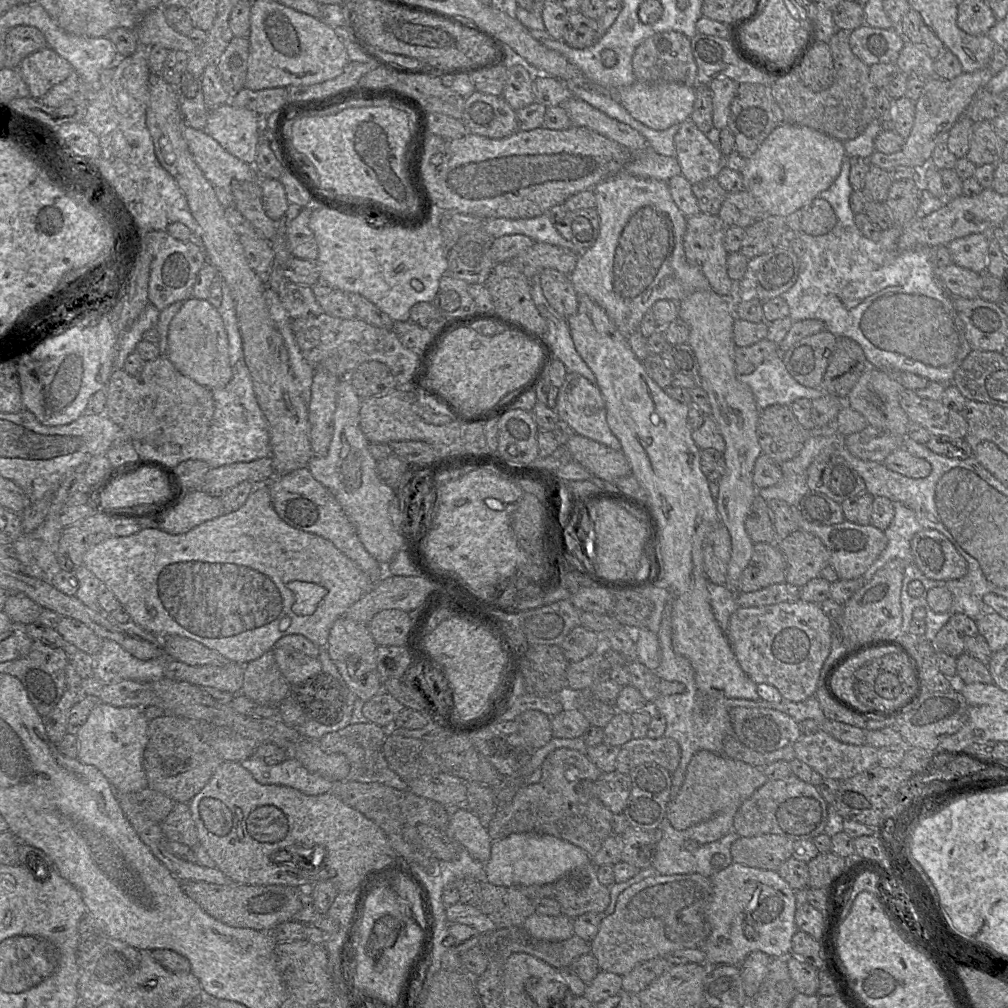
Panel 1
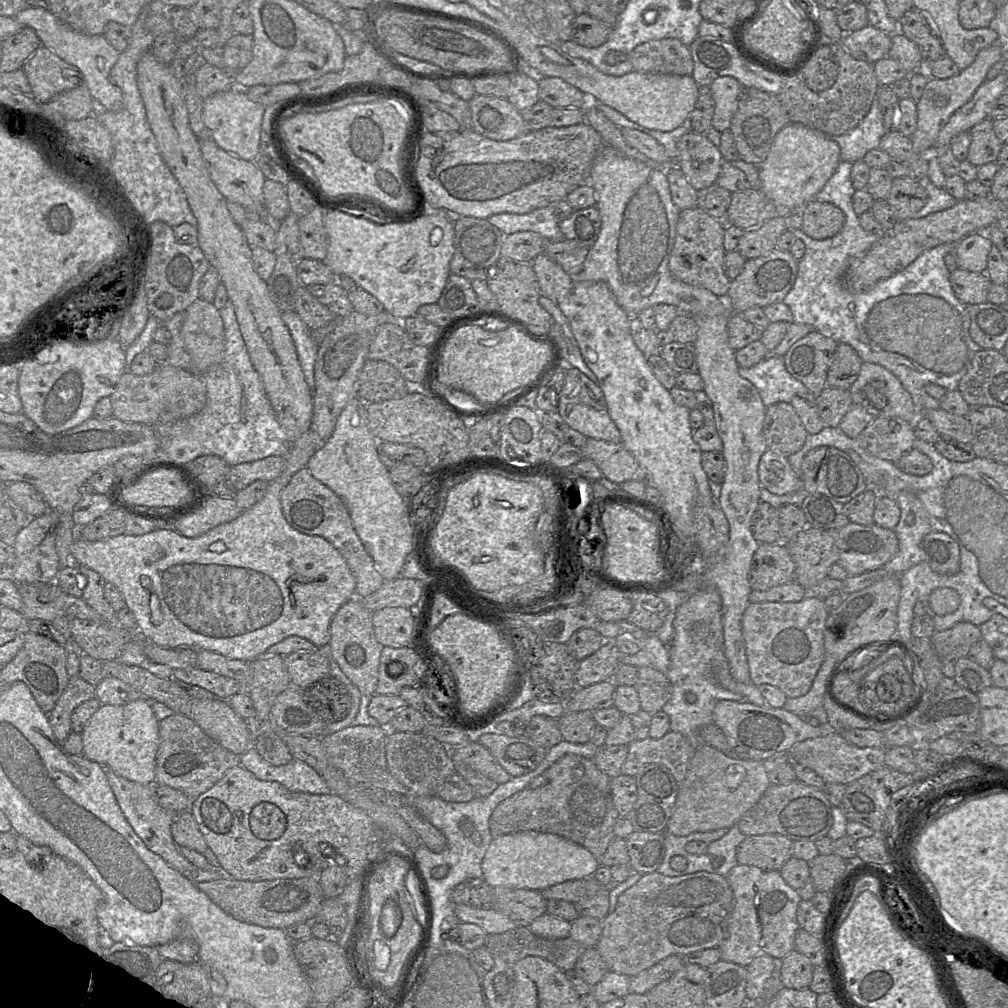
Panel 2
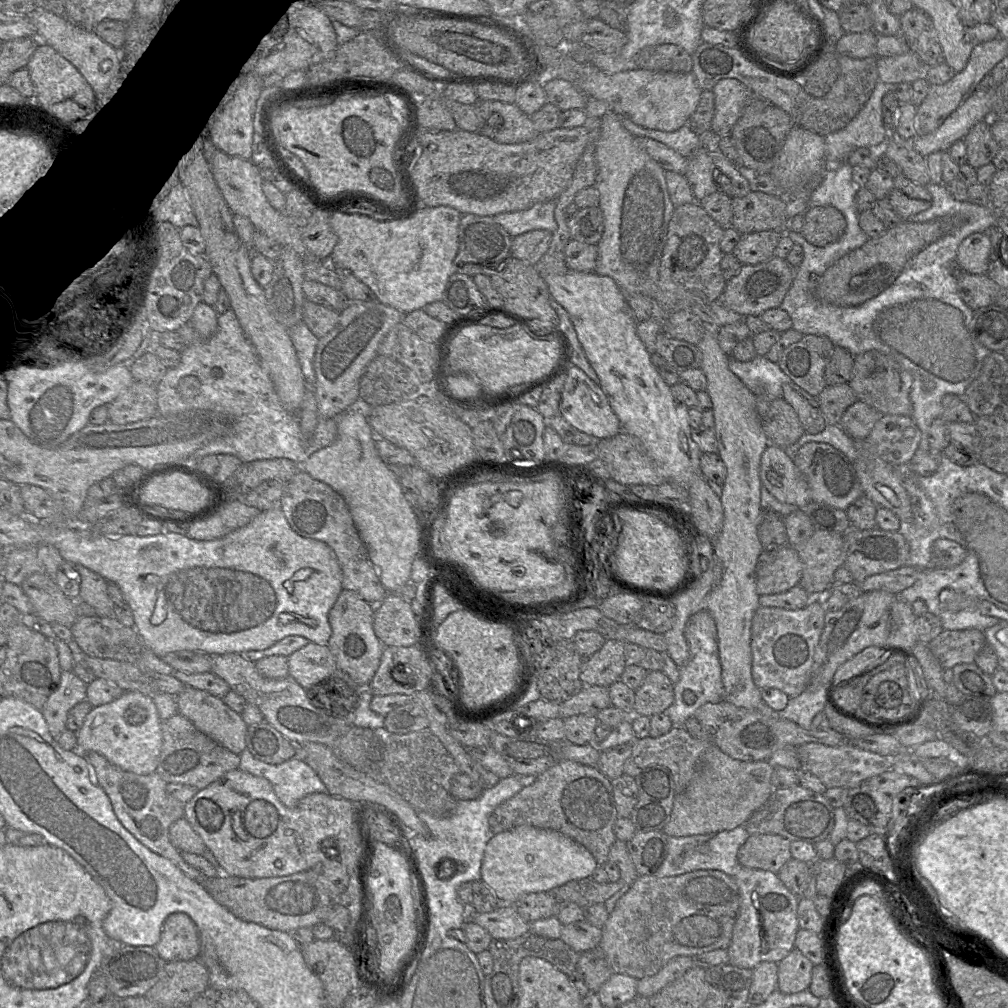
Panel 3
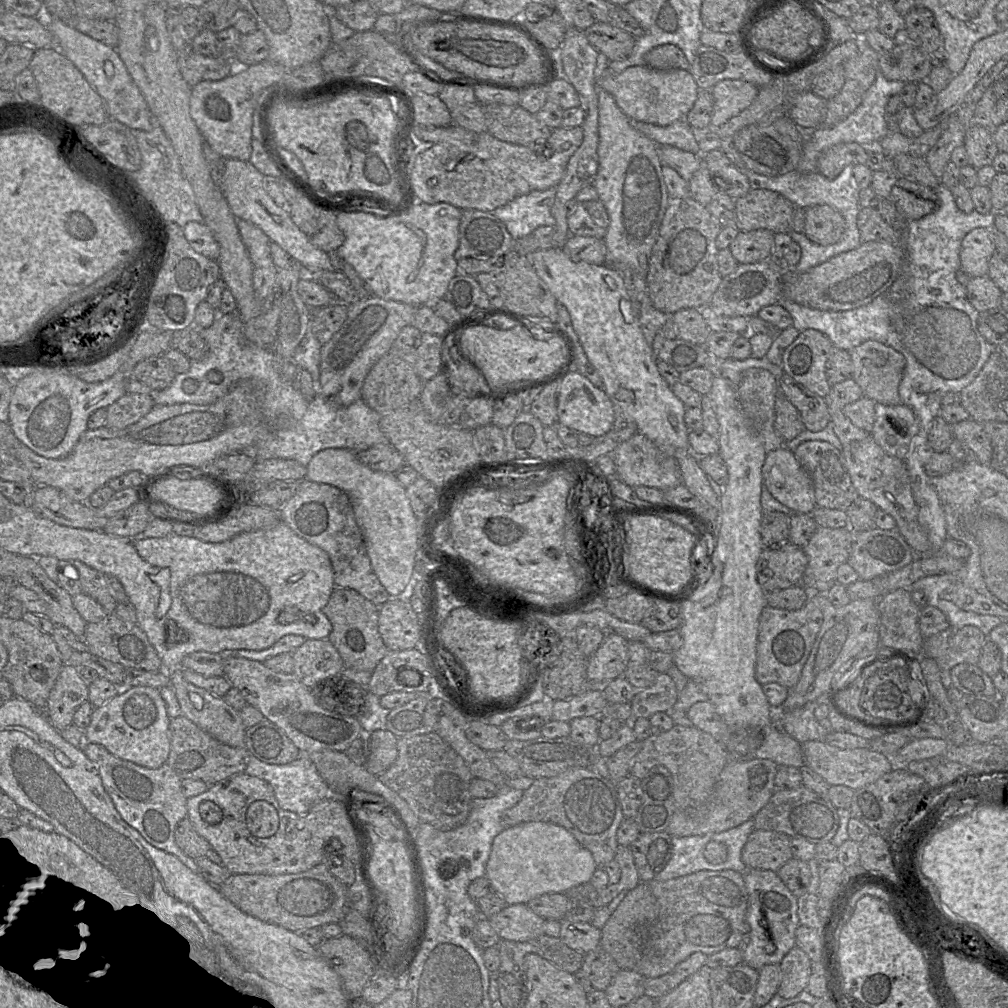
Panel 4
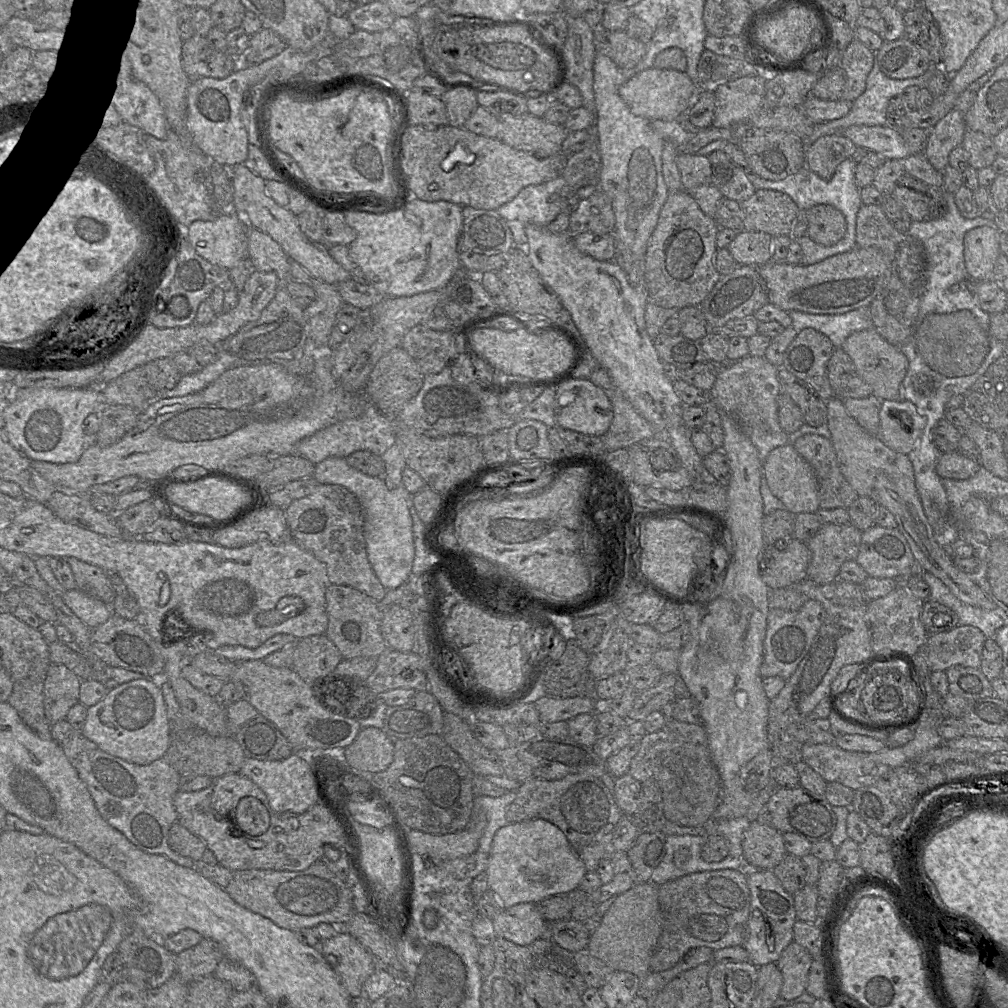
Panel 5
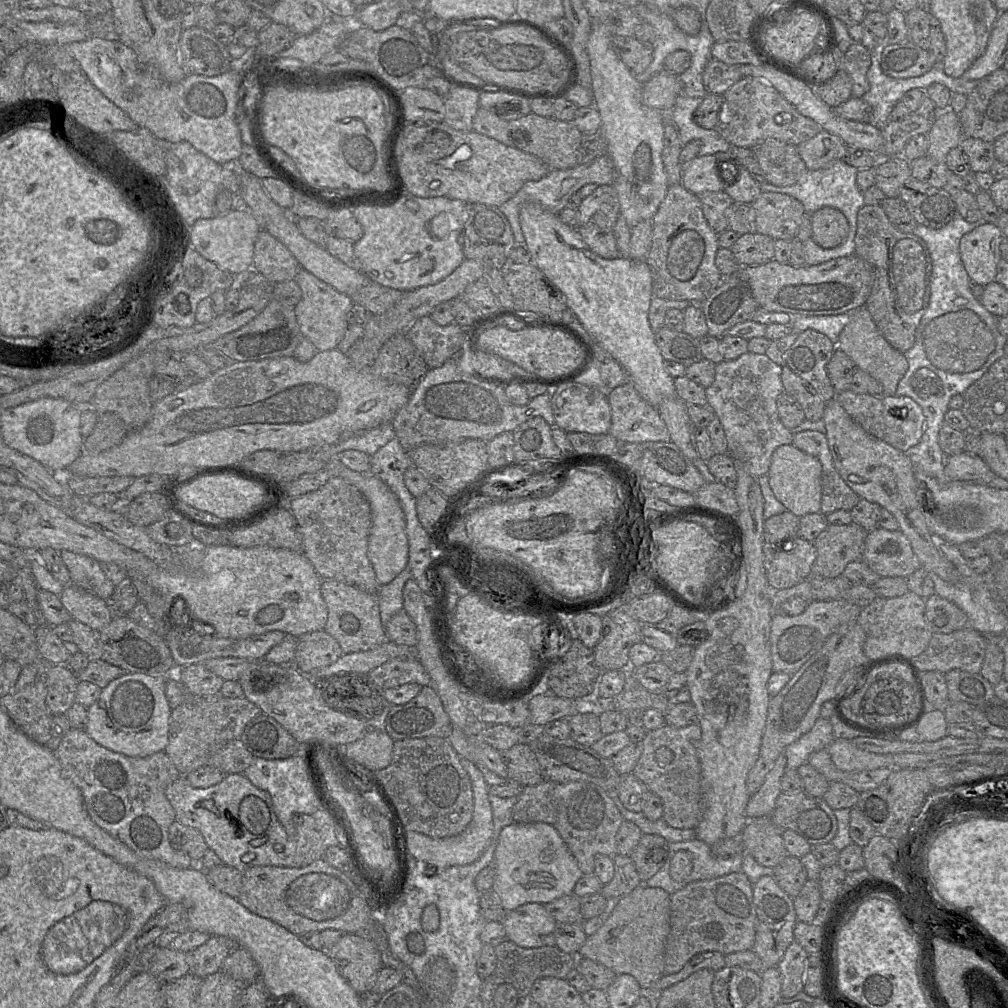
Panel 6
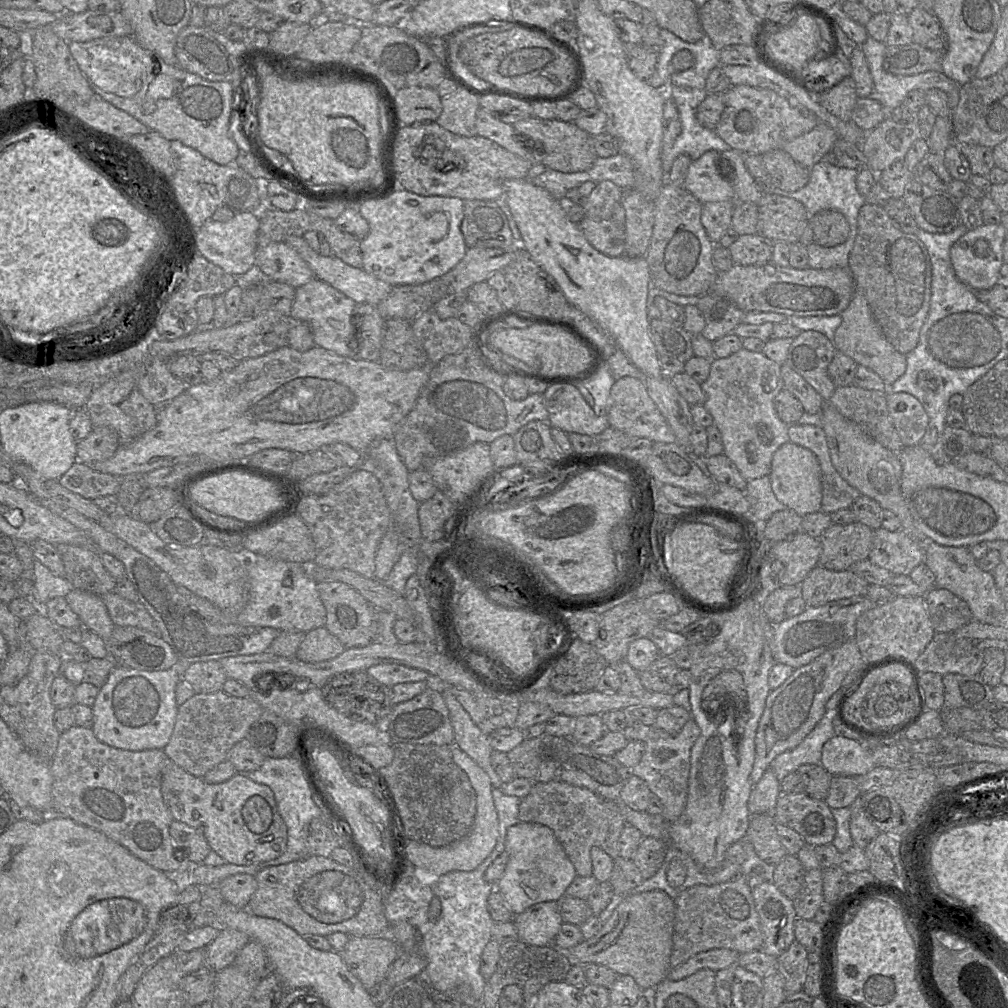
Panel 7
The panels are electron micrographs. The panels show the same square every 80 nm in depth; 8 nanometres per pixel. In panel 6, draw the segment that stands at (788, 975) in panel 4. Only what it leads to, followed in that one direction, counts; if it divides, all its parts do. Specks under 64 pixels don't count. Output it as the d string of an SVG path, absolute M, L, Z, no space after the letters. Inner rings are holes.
M793 941L777 965L781 974L781 997L791 998L803 991L808 953Z

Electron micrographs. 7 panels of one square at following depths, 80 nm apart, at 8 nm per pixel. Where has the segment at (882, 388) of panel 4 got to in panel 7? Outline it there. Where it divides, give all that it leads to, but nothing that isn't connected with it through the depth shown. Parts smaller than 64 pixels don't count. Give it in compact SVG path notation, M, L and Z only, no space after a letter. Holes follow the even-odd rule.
M855 288L848 307L841 313L842 322L834 334L837 351L852 358L858 365L865 366L878 374L887 386L891 386L906 371L906 355L897 351L887 340L877 324L870 306L857 288Z

